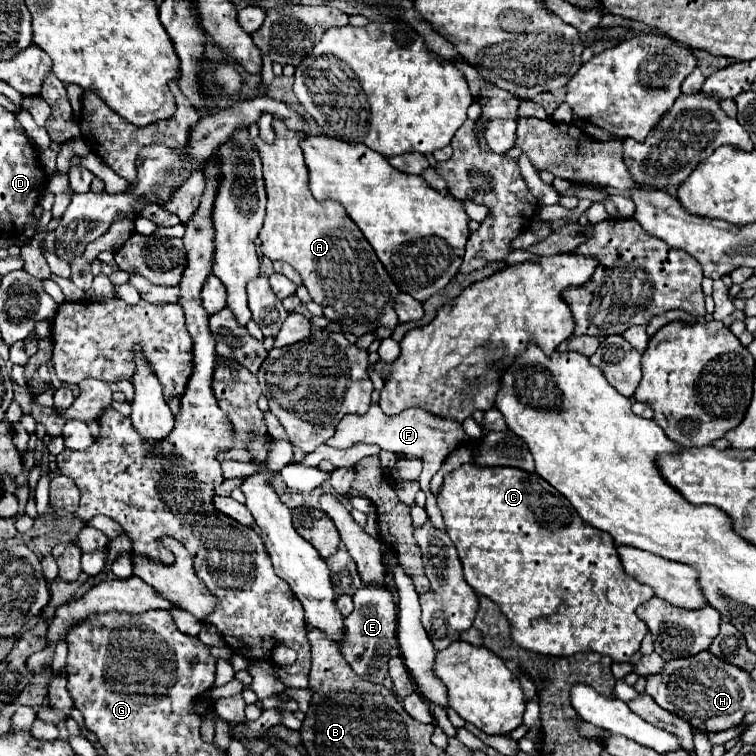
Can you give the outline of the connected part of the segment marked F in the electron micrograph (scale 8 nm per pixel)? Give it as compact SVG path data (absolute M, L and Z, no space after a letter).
M372 404L370 410L362 416L346 416L338 424L338 430L334 438L330 438L326 444L332 448L348 448L356 442L366 442L366 444L378 444L382 450L392 452L396 456L406 456L406 458L418 458L424 462L424 472L418 478L420 488L426 495L425 510L433 526L439 530L445 530L445 525L441 512L437 506L436 497L430 492L428 484L432 476L440 470L444 460L460 446L470 446L472 448L472 458L478 454L478 444L480 440L472 440L460 422L452 418L440 418L436 414L430 414L422 408L408 408L398 416L386 416L378 404Z

